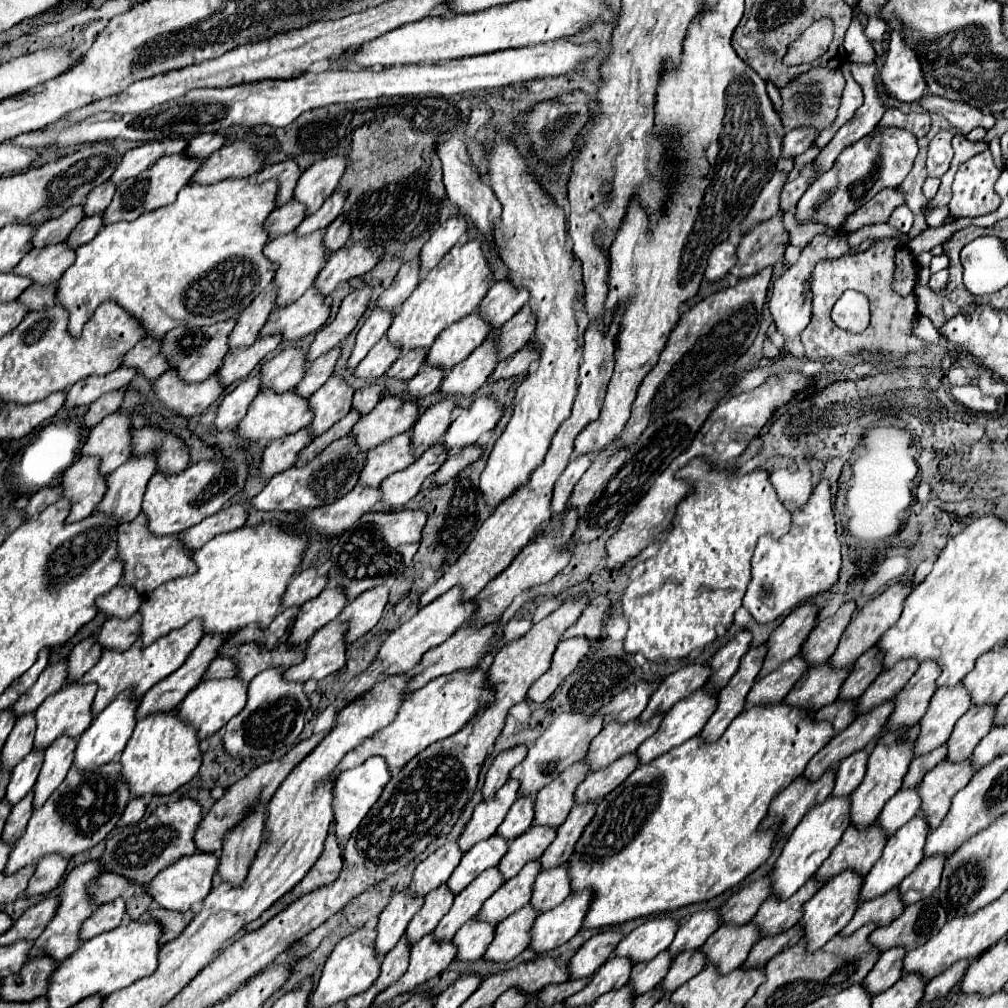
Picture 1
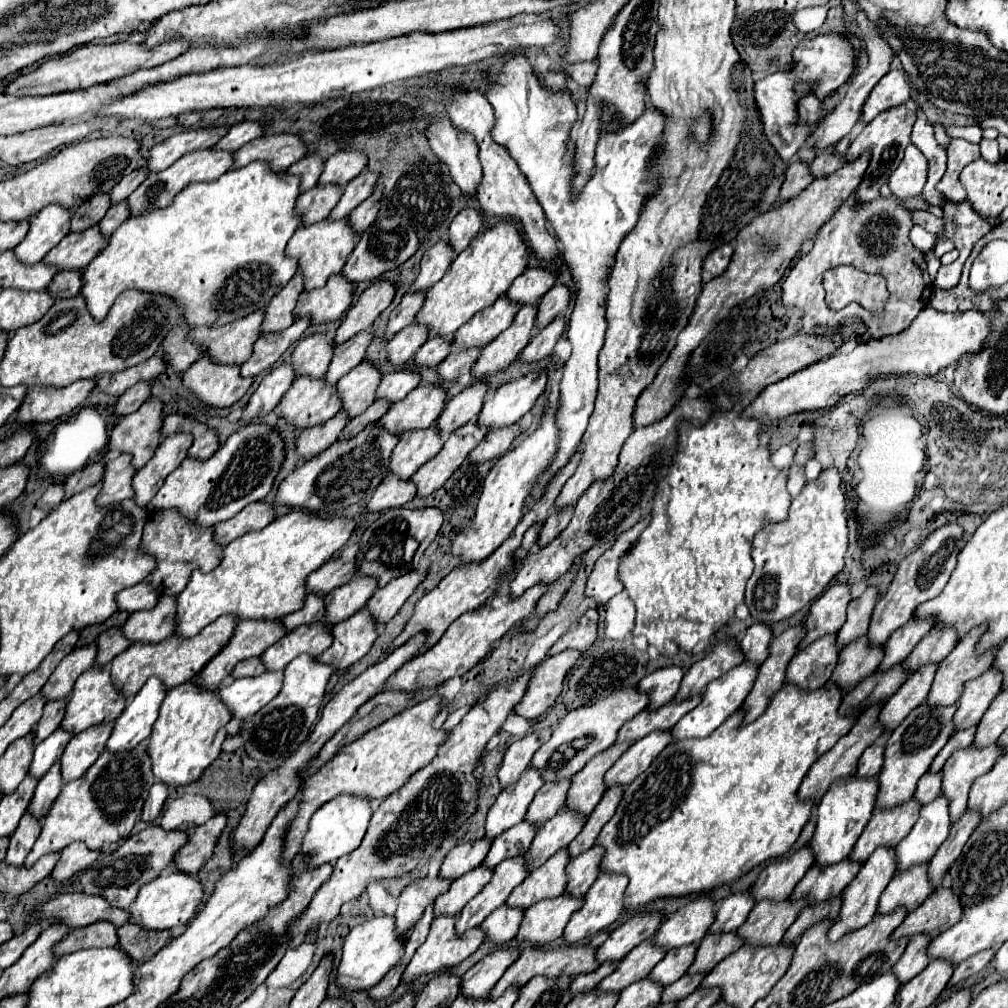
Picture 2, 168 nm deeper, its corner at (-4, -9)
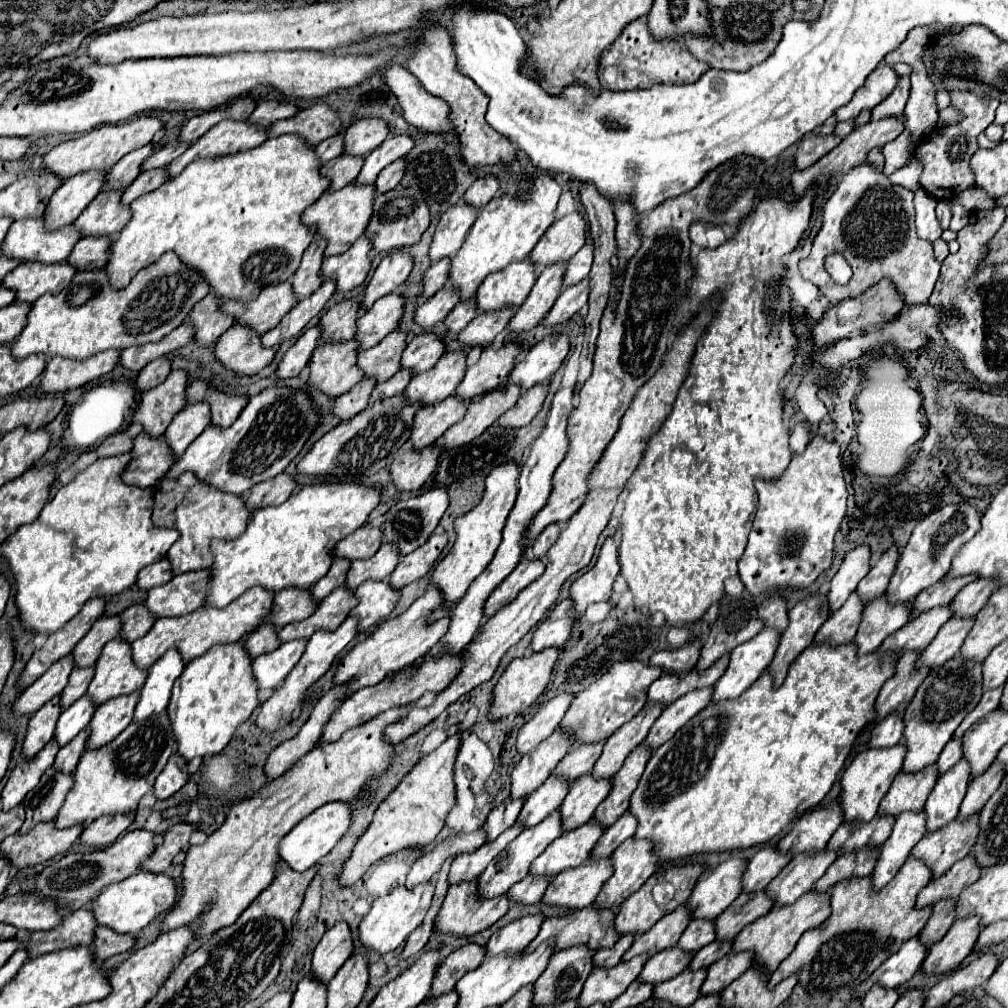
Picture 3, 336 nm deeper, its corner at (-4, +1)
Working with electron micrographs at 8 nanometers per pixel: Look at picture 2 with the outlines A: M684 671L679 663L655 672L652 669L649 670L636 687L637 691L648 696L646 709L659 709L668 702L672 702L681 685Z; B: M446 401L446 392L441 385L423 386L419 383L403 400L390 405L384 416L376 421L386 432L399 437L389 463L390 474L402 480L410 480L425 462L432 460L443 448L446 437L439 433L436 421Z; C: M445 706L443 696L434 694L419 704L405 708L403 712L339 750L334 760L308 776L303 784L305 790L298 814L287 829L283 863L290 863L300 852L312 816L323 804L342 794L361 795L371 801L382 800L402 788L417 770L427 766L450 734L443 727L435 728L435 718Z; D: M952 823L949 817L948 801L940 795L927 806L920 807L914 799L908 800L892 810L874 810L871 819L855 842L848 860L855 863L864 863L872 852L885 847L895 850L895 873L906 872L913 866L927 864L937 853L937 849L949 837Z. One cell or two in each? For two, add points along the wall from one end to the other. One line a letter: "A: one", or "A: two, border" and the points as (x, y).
A: one
B: two, border (435, 423), (425, 429), (404, 431), (399, 437)
C: one
D: two, border (920, 807), (918, 817), (910, 828), (910, 832), (894, 849)

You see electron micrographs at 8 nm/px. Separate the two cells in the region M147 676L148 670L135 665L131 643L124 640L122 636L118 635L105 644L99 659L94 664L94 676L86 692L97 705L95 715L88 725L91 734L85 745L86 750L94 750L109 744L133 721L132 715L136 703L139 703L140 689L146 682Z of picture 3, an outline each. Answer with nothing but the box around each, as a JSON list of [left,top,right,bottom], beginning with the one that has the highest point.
[[86,635,148,705],[85,691,140,749]]

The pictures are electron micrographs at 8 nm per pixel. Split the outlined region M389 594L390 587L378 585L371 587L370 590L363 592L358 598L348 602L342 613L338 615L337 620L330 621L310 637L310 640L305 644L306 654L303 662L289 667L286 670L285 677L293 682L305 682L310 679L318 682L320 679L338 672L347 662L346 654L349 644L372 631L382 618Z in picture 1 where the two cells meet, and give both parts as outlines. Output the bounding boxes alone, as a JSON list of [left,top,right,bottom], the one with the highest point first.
[[336,585,390,643],[285,620,350,682]]

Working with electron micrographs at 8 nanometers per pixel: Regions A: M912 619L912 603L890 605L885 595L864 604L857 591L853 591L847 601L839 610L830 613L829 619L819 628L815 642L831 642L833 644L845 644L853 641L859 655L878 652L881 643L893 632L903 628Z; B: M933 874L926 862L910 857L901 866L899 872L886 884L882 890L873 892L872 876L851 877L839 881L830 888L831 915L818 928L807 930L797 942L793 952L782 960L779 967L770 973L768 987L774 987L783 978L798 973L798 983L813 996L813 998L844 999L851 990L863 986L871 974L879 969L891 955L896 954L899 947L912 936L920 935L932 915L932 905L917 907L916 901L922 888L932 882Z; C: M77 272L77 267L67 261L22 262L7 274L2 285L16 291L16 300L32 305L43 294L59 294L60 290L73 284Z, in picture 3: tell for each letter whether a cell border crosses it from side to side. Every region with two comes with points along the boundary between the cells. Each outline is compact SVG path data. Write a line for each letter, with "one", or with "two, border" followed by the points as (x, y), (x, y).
A: two, border (866, 605), (862, 609), (861, 620), (853, 640)
B: one
C: one

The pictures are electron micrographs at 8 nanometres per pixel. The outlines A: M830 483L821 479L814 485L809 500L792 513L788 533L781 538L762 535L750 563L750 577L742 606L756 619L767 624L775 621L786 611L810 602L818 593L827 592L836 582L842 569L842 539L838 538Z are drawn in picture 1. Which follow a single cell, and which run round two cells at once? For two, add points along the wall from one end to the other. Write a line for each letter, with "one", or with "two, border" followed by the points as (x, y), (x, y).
A: one

